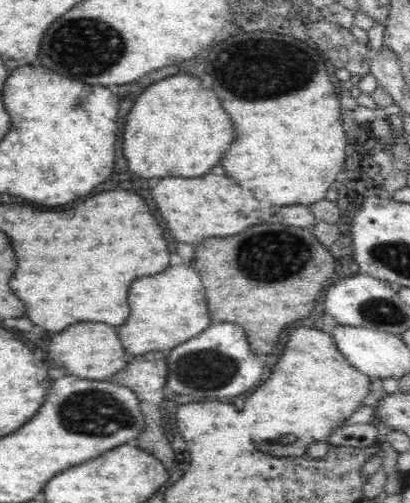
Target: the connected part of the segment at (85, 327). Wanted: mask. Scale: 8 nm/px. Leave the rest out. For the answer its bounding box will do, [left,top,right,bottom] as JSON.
[49,322,129,381]

